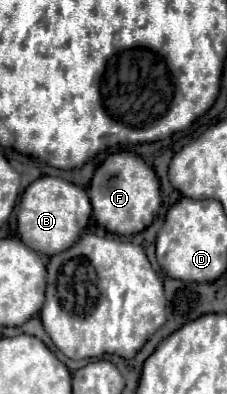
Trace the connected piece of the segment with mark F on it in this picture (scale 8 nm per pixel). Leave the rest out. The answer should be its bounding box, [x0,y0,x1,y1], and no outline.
[88,152,162,236]

